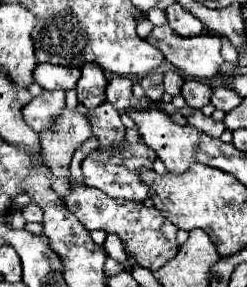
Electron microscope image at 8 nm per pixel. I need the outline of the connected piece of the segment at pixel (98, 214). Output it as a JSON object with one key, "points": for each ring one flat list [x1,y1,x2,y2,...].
{"points":[[70,183,70,187,72,187,72,193,64,199,68,205,68,211,76,215,76,219,86,229,102,229,106,233,116,233,126,243,126,251,130,251,132,257,142,267,156,271,178,253,178,243,176,243,178,227,172,225,156,207,144,207,142,203,136,203,136,201,108,197,98,189,86,187,84,183,78,183,78,185]]}

